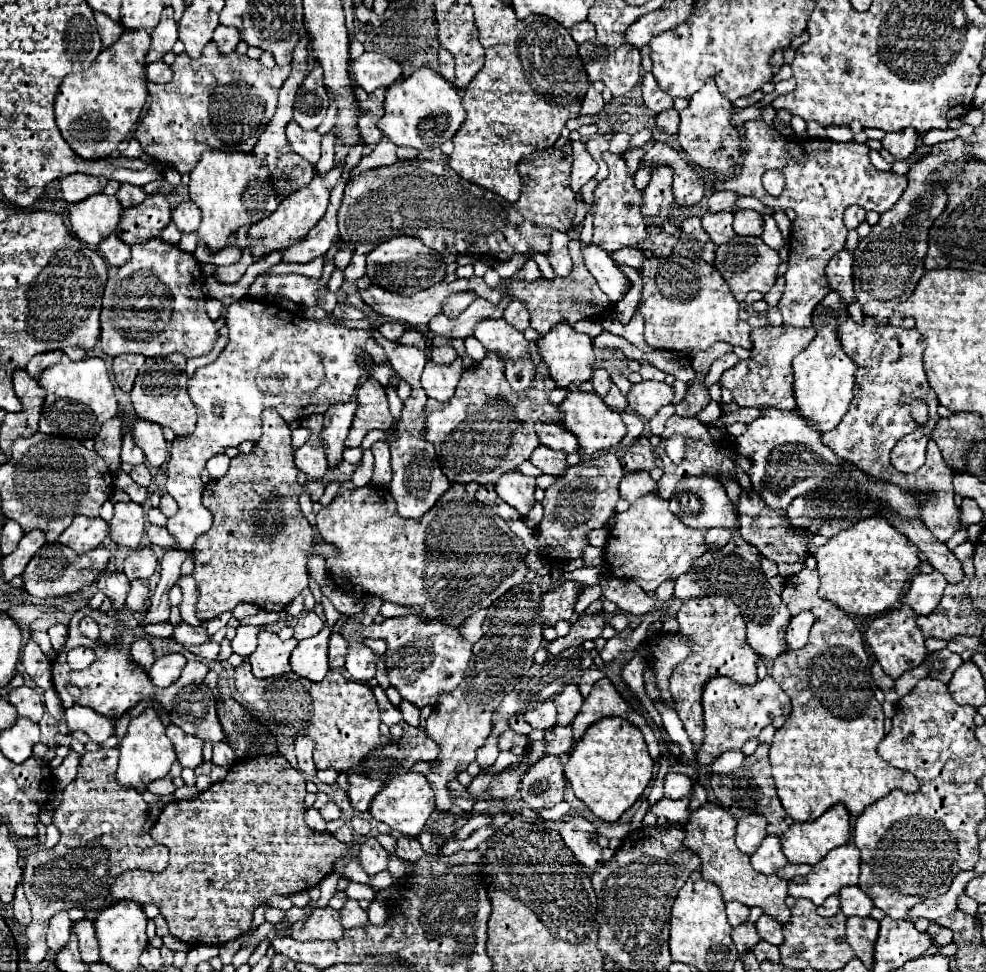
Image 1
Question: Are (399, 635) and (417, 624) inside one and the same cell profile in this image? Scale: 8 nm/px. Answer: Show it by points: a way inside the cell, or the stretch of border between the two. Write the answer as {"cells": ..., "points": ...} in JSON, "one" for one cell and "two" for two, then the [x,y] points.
{"cells":"one","points":[[406,625]]}

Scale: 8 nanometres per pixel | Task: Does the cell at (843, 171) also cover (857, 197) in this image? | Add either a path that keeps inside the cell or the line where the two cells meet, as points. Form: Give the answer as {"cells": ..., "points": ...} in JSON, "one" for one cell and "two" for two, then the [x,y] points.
{"cells":"one","points":[[849,179],[851,192]]}

